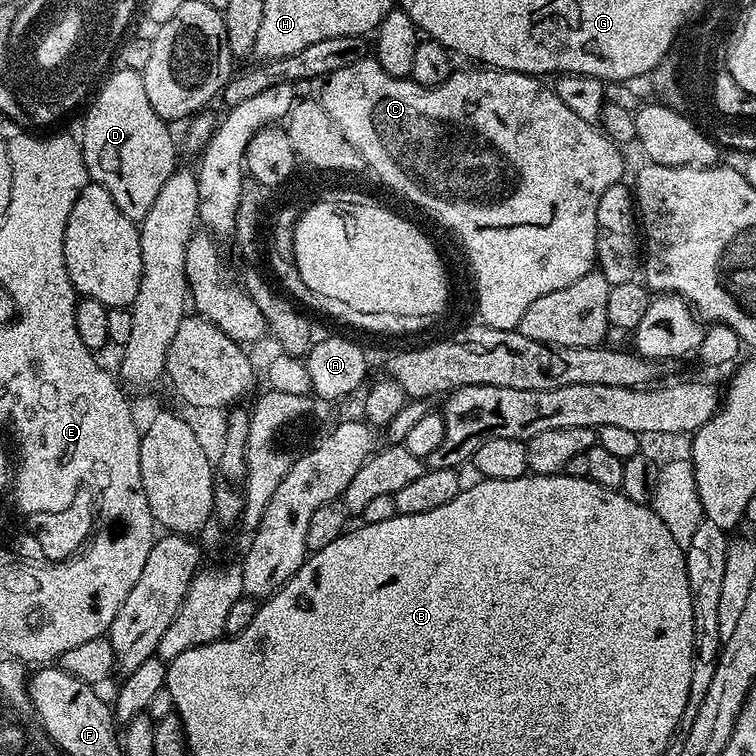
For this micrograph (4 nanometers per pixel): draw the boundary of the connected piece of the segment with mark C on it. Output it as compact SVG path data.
M365 58L350 66L342 66L342 70L334 70L323 81L324 89L318 93L324 112L346 134L346 142L358 150L365 165L385 184L393 188L400 196L405 196L412 204L417 204L424 212L429 212L444 228L449 228L460 239L462 247L468 251L468 260L472 263L472 280L476 283L476 308L480 311L479 319L494 330L516 330L522 322L522 314L530 310L533 302L538 302L542 294L554 294L554 290L562 290L570 286L570 282L578 282L587 272L593 271L596 261L596 232L598 224L598 200L610 186L621 183L624 176L624 156L619 147L613 144L596 124L586 122L558 98L551 87L548 88L543 79L527 76L521 72L502 72L499 68L468 66L465 72L453 71L442 86L423 88L411 78L391 76L382 70L375 58Z

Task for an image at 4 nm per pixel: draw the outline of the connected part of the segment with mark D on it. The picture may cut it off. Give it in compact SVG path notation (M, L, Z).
M120 66L117 69L108 81L105 79L99 85L100 93L96 92L91 97L92 105L84 116L84 129L78 132L78 139L80 148L84 151L84 165L89 181L110 190L110 198L114 198L118 210L122 210L126 218L139 222L146 218L146 214L150 214L150 208L154 206L162 186L166 186L173 172L177 171L176 144L172 141L171 130L168 129L171 127L156 113L154 106L150 106L150 98L146 98L143 75L132 68Z

